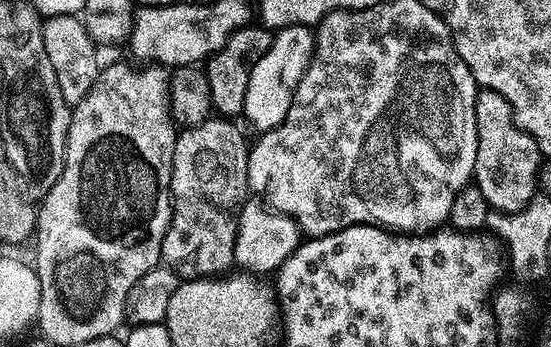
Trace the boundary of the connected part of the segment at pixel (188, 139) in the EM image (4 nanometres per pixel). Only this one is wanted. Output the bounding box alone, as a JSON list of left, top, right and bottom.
[161,116,248,279]

